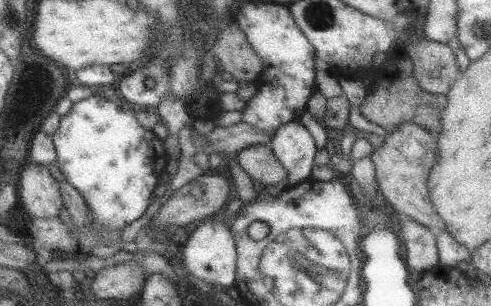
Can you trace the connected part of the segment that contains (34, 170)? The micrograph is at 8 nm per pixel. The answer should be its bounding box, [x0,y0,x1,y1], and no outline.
[18,160,67,220]

